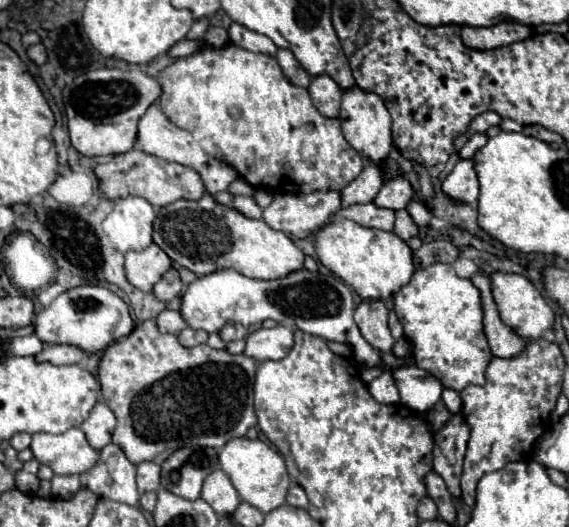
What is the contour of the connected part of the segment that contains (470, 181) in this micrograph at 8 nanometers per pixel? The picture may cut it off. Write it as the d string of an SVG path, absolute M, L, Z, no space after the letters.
M459 160L455 164L453 172L443 180L441 190L455 202L475 206L477 196L479 196L479 180L477 180L477 174L473 170L473 162Z

